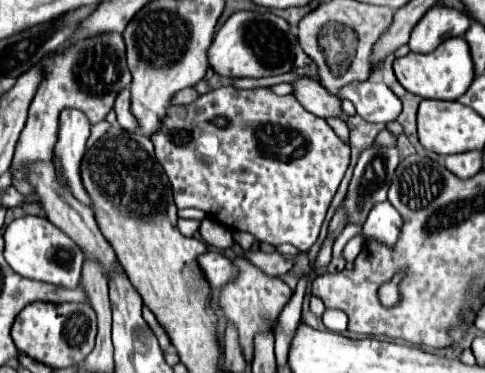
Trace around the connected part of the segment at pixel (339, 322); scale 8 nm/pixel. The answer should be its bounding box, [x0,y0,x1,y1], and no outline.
[323,309,348,333]

